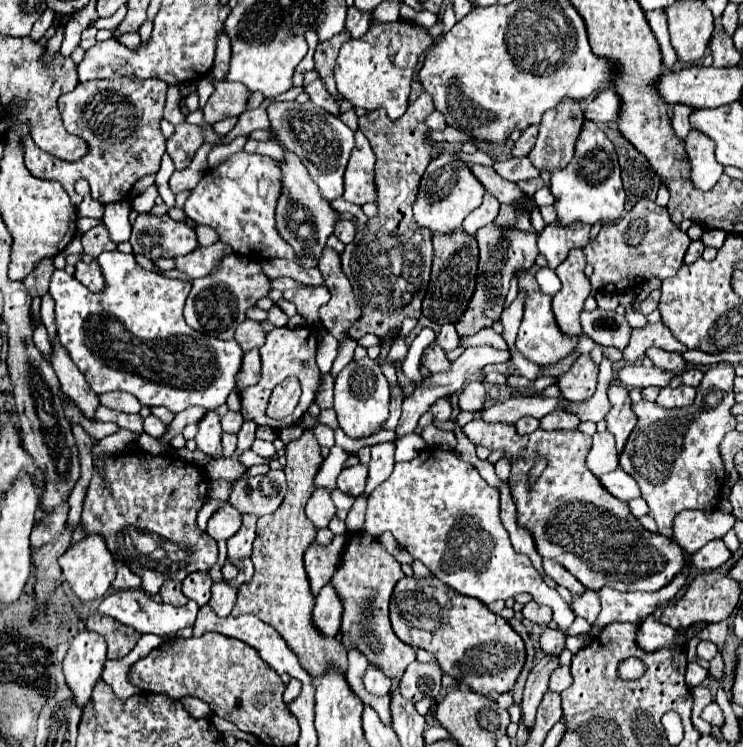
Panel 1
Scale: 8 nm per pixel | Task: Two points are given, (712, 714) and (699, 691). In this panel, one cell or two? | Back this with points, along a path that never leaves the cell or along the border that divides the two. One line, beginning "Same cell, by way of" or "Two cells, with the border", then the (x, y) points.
Two cells, with the border (714, 701), (701, 712), (701, 718), (711, 724), (714, 729)

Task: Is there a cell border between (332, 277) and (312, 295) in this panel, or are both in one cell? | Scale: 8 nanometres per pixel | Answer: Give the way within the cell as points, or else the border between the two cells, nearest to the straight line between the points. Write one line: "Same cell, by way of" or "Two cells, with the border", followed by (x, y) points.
Two cells, with the border (320, 324), (319, 310), (330, 300), (329, 290), (327, 290), (327, 288), (325, 288), (325, 286), (322, 285)

